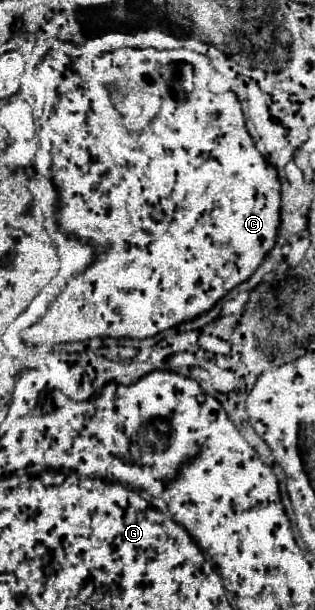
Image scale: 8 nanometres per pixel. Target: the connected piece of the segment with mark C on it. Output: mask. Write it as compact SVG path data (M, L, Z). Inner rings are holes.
M60 44L56 50L52 50L50 56L40 66L36 78L26 80L26 84L22 86L22 96L34 108L36 136L46 138L50 136L50 130L52 134L58 136L58 144L56 144L58 152L54 154L54 178L56 178L56 184L60 186L60 212L56 212L58 222L66 232L76 234L86 242L92 242L96 248L104 250L104 254L96 258L96 262L92 262L84 272L80 272L76 278L68 282L60 298L48 308L48 314L38 324L30 326L24 332L24 338L34 344L58 344L58 342L70 342L70 340L86 340L94 336L132 336L140 339L154 337L164 330L191 321L208 312L223 299L228 290L232 290L238 282L246 280L258 268L264 254L272 248L274 236L276 236L278 206L280 206L280 194L278 194L280 186L278 186L276 170L264 162L264 158L252 146L252 140L244 138L244 128L240 128L240 110L234 94L228 92L222 96L214 96L208 92L206 82L212 76L212 66L206 56L194 54L196 62L188 62L188 64L180 62L180 66L172 66L172 50L162 50L162 52L122 50L116 54L106 54L102 58L96 58L96 70L90 72L86 80L78 78L78 82L70 82L68 78L64 78L64 72L68 62L74 56L78 56L78 48L72 44ZM258 198L276 198L278 204L258 204Z

